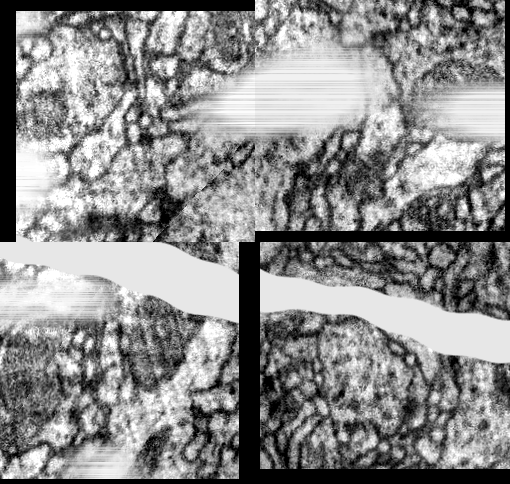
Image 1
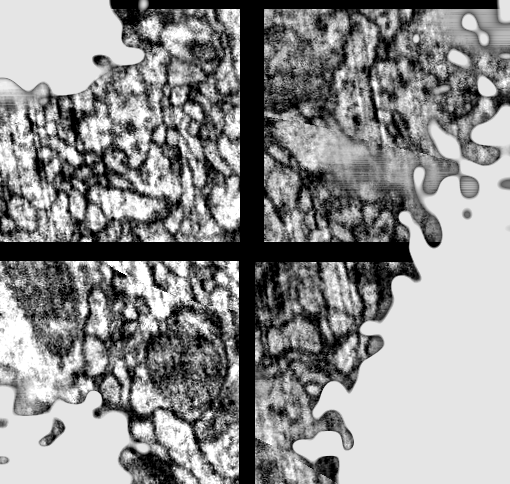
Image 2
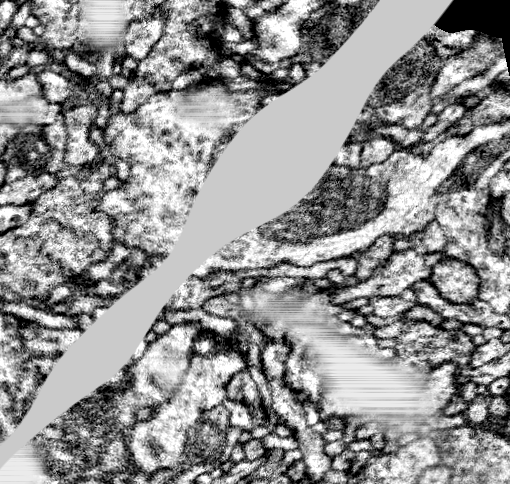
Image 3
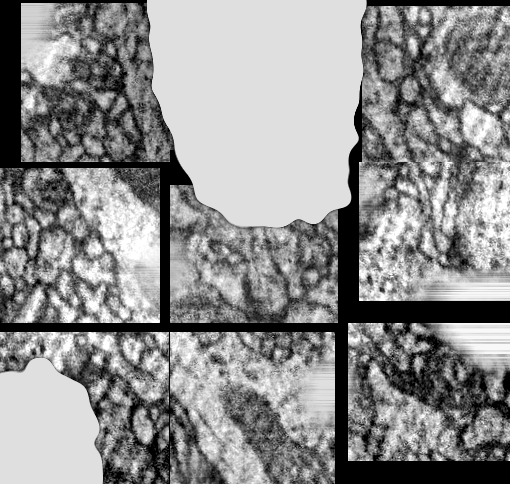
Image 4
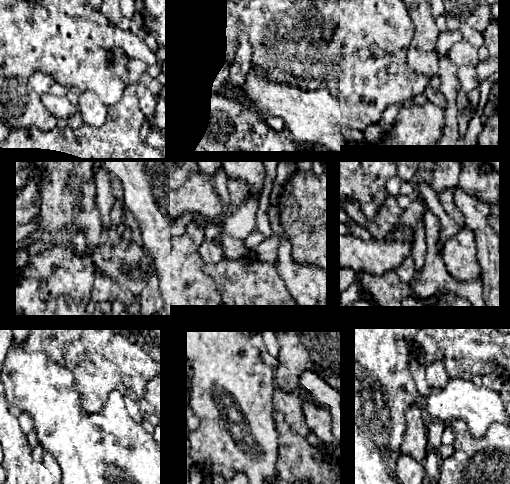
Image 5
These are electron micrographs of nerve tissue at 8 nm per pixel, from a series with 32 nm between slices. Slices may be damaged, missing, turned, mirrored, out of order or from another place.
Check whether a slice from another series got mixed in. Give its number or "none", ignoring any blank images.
none

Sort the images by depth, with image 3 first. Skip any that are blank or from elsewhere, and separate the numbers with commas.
3, 1, 2, 5, 4

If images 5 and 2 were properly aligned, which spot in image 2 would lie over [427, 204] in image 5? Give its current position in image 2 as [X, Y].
[192, 155]

